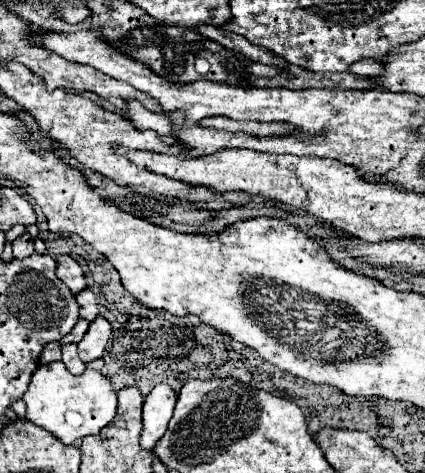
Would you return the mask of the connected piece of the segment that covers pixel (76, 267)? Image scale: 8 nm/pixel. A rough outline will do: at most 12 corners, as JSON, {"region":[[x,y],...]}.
{"region":[[70,256],[56,258],[58,276],[74,294],[86,288],[84,272]]}

